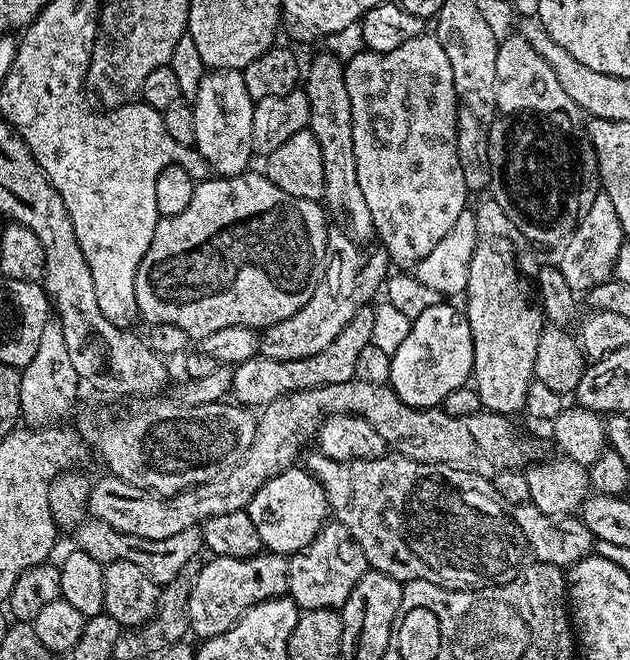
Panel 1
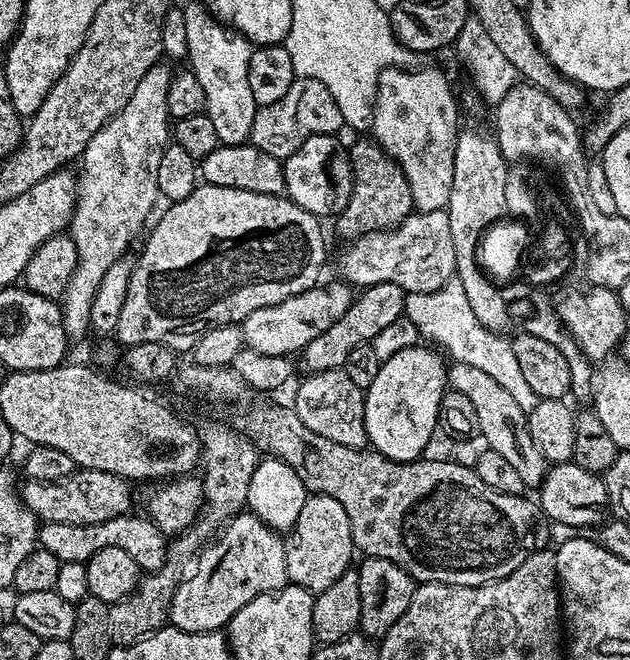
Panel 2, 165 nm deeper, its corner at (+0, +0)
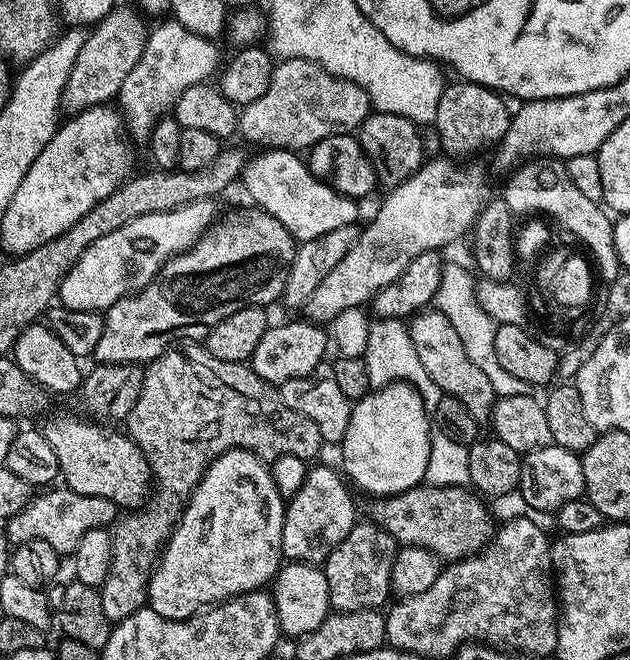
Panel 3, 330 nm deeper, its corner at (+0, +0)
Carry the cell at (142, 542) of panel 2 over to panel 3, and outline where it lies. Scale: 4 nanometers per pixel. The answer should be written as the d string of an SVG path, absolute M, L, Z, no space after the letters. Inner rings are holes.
M56 486L41 492L44 493L41 496L33 495L27 506L7 521L6 535L13 545L45 540L54 546L56 552L71 554L76 551L78 542L82 542L82 534L95 528L108 528L117 519L118 509L113 500L83 496L71 492L66 486Z

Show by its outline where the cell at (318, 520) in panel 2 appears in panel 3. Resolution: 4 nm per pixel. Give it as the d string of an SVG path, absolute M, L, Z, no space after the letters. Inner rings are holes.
M317 463L309 467L302 486L287 501L282 526L282 550L289 561L302 564L323 565L334 546L350 534L350 530L358 523L356 504L348 493L349 485L339 471Z

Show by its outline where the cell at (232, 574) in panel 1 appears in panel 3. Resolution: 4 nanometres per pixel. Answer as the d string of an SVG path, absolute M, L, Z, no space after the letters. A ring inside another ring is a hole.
M232 448L212 461L185 504L180 521L156 561L156 569L148 583L147 607L152 608L154 614L162 614L162 618L185 620L231 596L259 592L271 585L285 559L282 550L285 507L286 498L278 486L274 486L271 467L254 453L244 448Z

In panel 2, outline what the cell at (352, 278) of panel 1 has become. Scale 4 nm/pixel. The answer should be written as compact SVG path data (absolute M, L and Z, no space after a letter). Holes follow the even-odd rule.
M375 138L356 140L347 145L348 157L352 163L352 193L346 210L335 217L334 224L344 238L364 236L368 232L387 232L397 228L408 216L413 215L410 182L399 166L382 150Z

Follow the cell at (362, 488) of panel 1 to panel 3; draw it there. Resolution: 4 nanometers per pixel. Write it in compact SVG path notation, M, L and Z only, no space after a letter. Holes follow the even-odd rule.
M421 486L396 496L373 499L371 503L368 508L372 515L369 516L371 523L386 529L395 538L397 545L409 544L425 548L442 562L455 562L476 555L494 535L494 516L489 505L467 487Z

